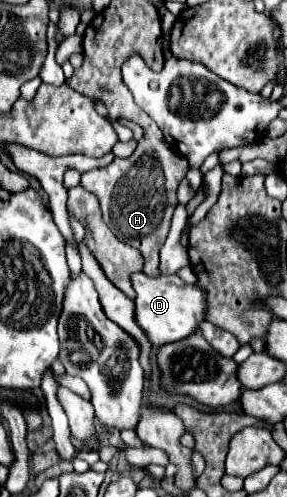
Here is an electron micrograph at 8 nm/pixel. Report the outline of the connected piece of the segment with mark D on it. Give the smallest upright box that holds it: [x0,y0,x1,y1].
[131,271,205,347]

